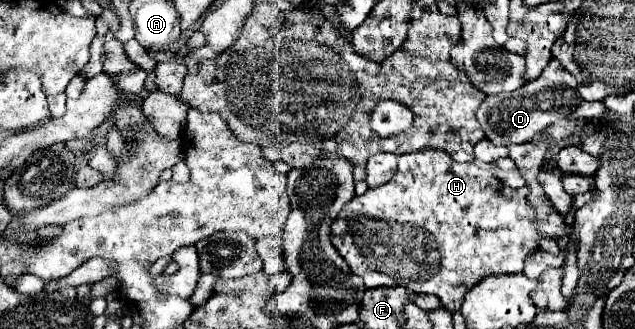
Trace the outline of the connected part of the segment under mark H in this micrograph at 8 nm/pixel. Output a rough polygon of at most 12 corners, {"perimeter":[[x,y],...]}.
{"perimeter":[[445,149],[343,207],[365,287],[457,313],[543,239],[527,189]]}

